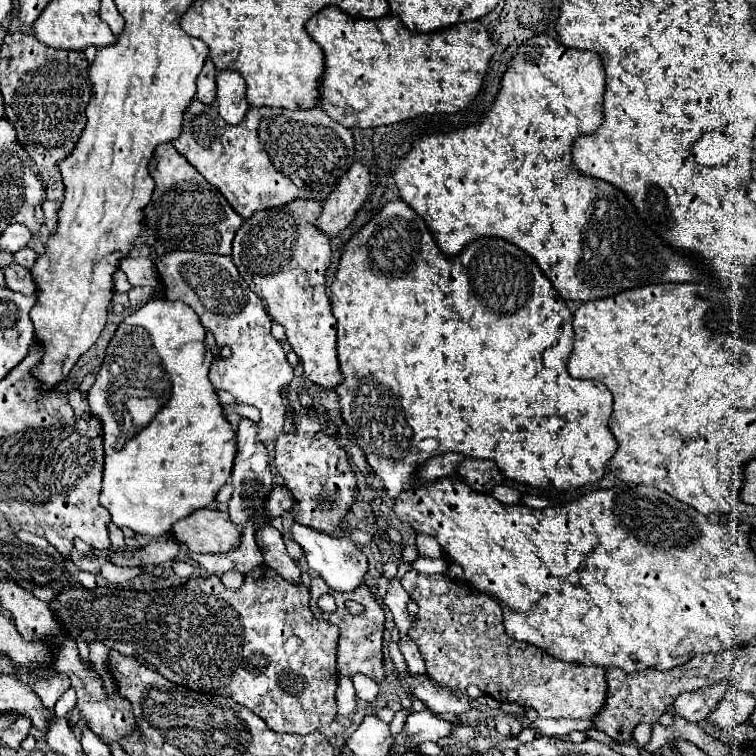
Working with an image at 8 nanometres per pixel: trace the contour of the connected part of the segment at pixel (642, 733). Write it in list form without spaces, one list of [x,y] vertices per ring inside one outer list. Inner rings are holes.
[[[638,724],[634,728],[634,742],[638,746],[646,746],[650,742],[650,736],[652,736],[652,728],[648,724]]]

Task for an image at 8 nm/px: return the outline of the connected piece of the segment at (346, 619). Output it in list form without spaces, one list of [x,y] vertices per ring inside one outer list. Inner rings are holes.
[[[312,578],[310,584],[310,608],[314,612],[314,616],[318,618],[326,618],[330,624],[338,626],[340,630],[340,640],[338,640],[338,674],[342,676],[354,676],[354,674],[366,674],[370,678],[374,678],[376,682],[384,680],[384,666],[382,666],[382,632],[384,632],[384,610],[382,606],[378,606],[376,598],[372,596],[370,588],[366,584],[360,584],[356,590],[352,592],[334,592],[334,600],[336,600],[336,610],[334,612],[322,612],[318,608],[318,598],[322,596],[322,578]],[[348,600],[354,600],[358,604],[362,604],[364,612],[358,616],[352,616],[348,608],[344,608],[344,604]]]

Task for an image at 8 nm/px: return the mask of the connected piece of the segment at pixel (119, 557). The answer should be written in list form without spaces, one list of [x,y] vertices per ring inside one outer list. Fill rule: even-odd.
[[[170,538],[166,542],[152,542],[140,550],[114,550],[108,560],[116,566],[158,566],[162,562],[174,560],[178,554],[178,544]]]

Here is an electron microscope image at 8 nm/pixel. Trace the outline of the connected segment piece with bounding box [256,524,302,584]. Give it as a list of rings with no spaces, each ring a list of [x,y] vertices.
[[[264,524],[262,530],[256,532],[256,540],[262,548],[264,554],[264,562],[276,570],[286,582],[290,584],[302,584],[300,578],[300,568],[298,564],[288,556],[286,546],[282,542],[282,534],[272,526],[272,524]]]

